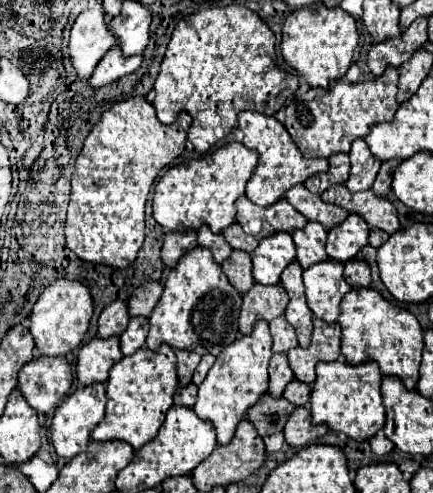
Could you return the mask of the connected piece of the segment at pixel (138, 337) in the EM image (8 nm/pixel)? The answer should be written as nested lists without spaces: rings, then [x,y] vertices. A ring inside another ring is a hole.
[[[132,317],[126,331],[120,335],[120,349],[124,355],[132,355],[144,347],[148,335],[148,319],[146,317]]]

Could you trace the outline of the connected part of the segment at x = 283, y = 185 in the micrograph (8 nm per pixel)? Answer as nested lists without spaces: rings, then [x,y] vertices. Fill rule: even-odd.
[[[244,111],[238,115],[238,127],[244,131],[242,143],[250,149],[256,149],[260,155],[258,167],[246,185],[246,197],[260,207],[270,207],[272,203],[282,199],[286,191],[292,189],[294,185],[304,183],[308,177],[316,173],[328,171],[328,159],[304,159],[298,147],[292,143],[284,125],[278,123],[274,117],[268,117],[256,111]]]

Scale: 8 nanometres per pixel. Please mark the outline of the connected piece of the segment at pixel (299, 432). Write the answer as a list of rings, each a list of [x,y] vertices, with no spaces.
[[[296,407],[294,413],[290,415],[286,427],[284,427],[284,437],[290,447],[306,447],[310,443],[316,443],[322,435],[326,435],[326,425],[312,425],[310,423],[310,411],[308,407]]]

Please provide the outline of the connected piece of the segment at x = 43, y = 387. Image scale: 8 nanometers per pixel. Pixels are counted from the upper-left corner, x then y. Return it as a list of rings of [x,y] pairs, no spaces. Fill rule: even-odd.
[[[38,357],[18,375],[18,389],[38,413],[50,413],[68,395],[72,371],[64,357]]]

